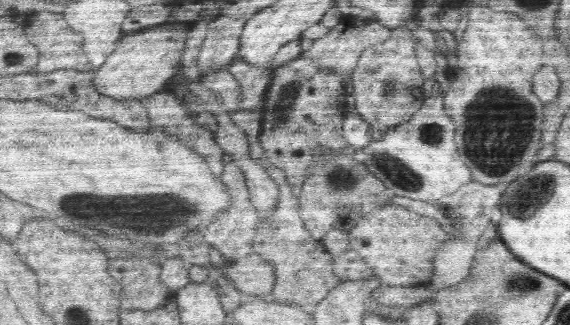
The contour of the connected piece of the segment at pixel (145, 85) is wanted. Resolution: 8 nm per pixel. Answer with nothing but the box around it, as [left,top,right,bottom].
[93,24,190,100]

